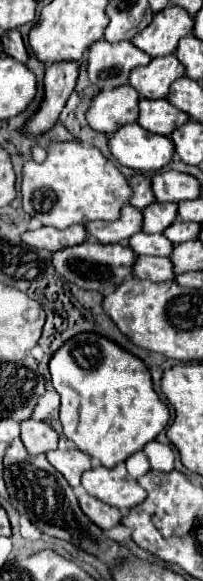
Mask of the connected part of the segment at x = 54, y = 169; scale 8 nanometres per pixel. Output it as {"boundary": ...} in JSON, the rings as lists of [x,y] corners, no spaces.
{"boundary":[[[80,141],[50,143],[46,149],[46,159],[36,163],[26,161],[22,167],[22,209],[31,219],[38,219],[42,227],[66,229],[74,223],[88,221],[116,221],[120,217],[122,205],[130,199],[132,189],[126,177],[108,161],[96,147],[82,145]]]}

